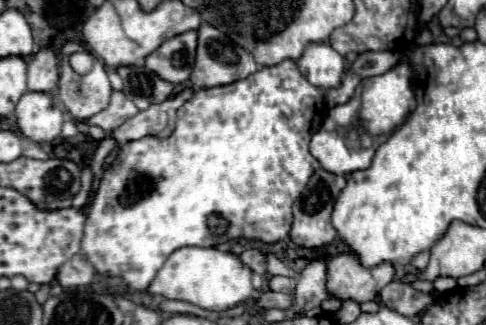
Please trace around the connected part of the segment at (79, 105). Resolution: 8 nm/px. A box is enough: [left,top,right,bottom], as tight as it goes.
[58,56,112,120]

